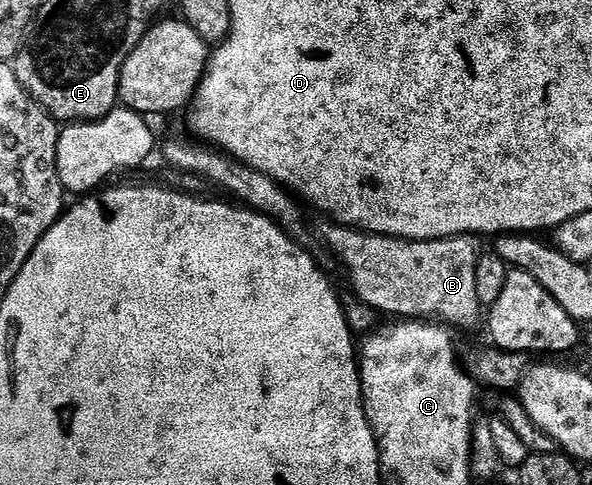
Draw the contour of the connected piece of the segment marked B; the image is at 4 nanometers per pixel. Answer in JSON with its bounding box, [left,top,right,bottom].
[325,225,483,328]

